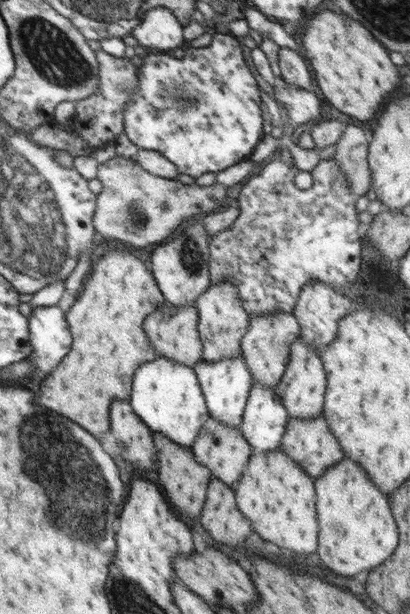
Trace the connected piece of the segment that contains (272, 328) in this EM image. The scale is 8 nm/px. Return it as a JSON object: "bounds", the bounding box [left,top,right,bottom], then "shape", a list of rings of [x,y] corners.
{"bounds":[240,311,299,389],"shape":[[[292,311],[271,312],[251,317],[251,323],[241,339],[240,349],[242,359],[252,374],[253,384],[261,384],[271,389],[277,385],[289,357],[289,346],[299,335],[297,322]]]}

